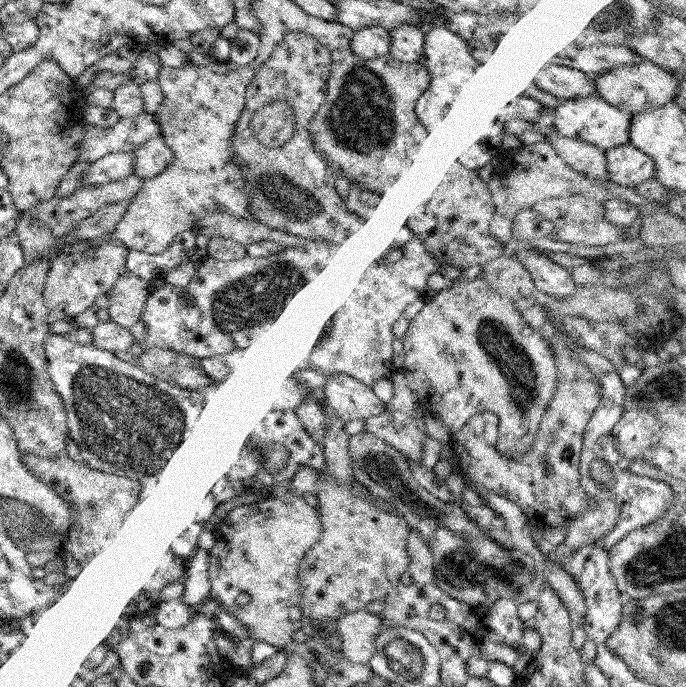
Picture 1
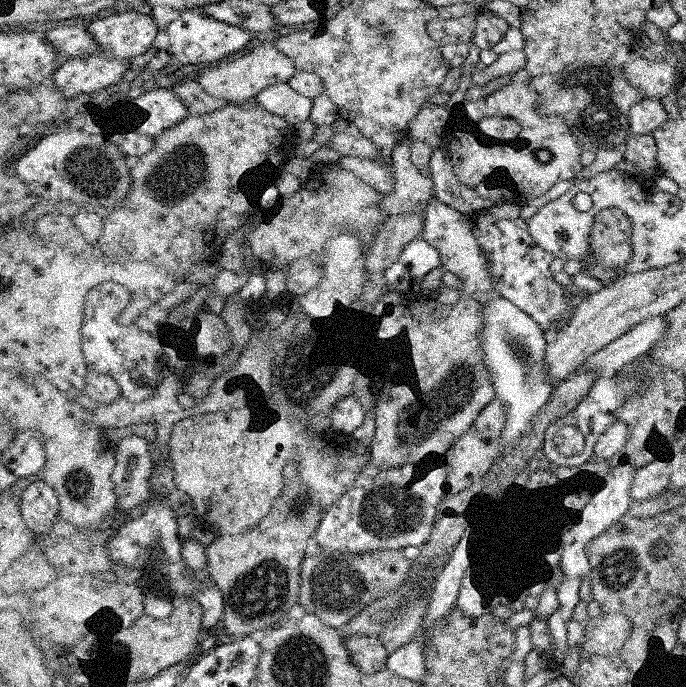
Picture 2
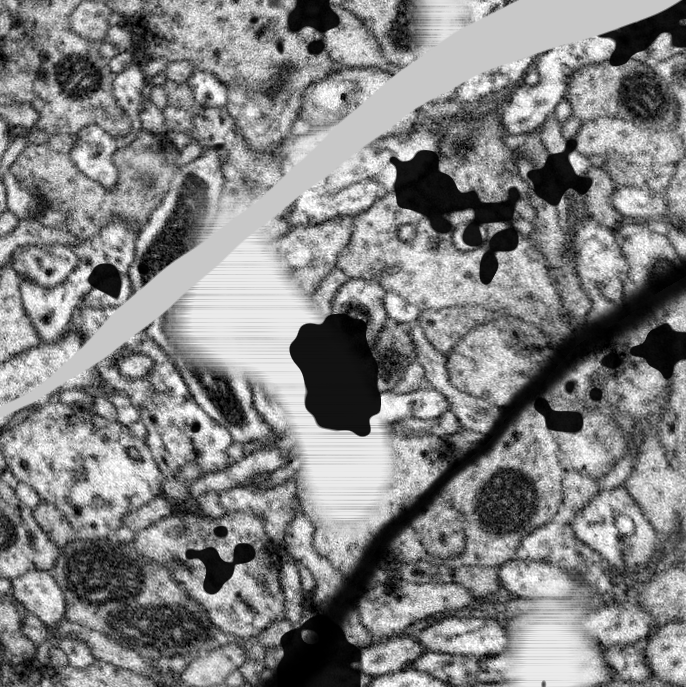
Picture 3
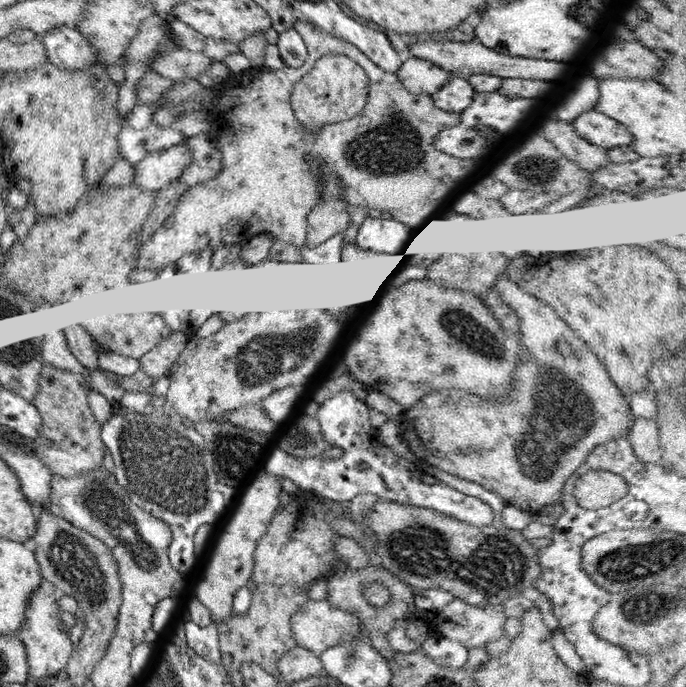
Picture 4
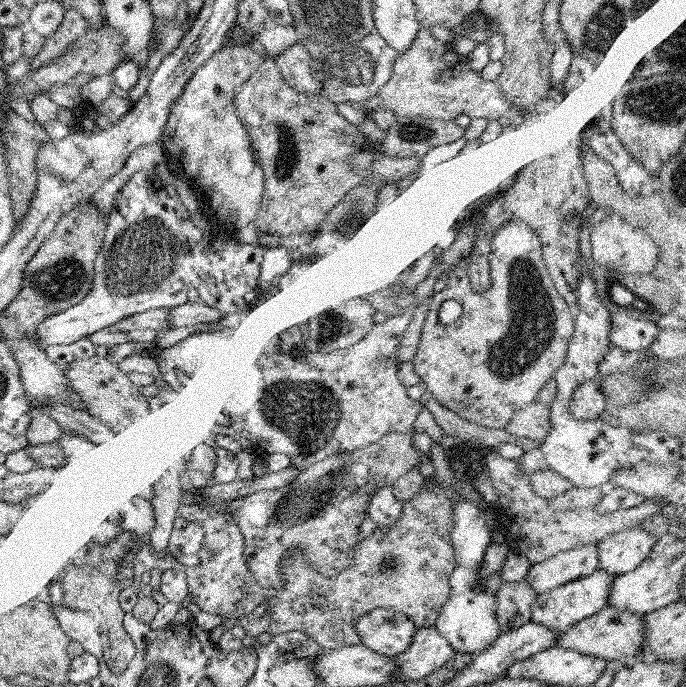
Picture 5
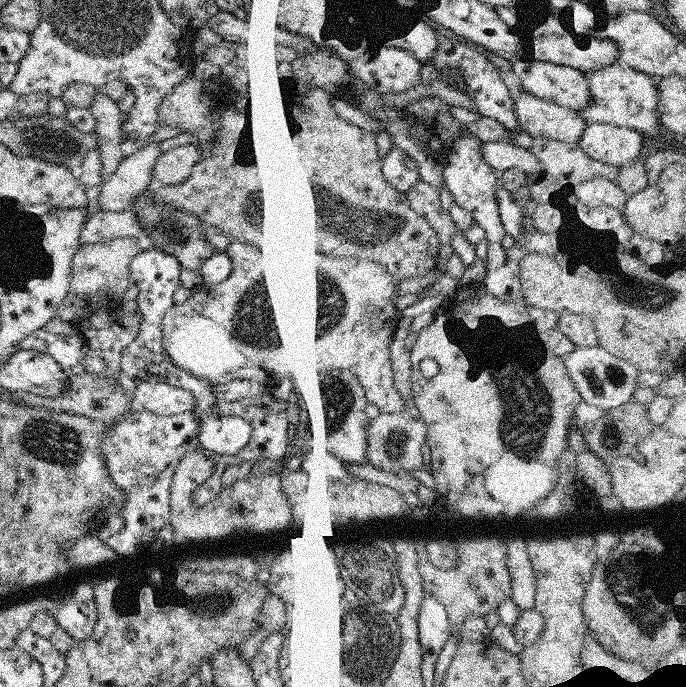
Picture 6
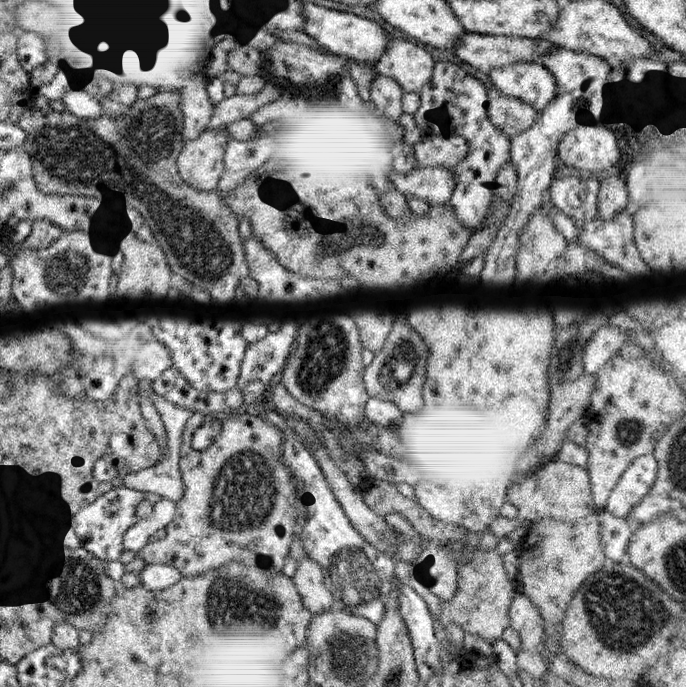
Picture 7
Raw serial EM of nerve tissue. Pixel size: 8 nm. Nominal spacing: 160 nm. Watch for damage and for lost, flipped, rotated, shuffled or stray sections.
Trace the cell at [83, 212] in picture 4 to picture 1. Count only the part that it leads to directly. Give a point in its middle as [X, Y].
[60, 216]

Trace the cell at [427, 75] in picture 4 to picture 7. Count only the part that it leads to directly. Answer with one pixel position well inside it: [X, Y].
[385, 95]

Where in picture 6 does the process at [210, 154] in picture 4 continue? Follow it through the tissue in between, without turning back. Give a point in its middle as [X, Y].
[135, 172]

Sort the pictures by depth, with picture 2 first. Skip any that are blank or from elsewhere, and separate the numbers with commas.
2, 3, 7, 6, 5, 1, 4

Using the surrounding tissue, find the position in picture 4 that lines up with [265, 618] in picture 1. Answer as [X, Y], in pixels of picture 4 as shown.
[220, 600]

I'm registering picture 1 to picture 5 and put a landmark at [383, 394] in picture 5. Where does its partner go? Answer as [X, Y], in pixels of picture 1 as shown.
[380, 313]

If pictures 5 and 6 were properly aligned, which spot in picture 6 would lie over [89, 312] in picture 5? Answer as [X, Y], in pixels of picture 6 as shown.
[74, 397]

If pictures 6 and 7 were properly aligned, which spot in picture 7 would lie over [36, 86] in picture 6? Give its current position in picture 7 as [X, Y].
[66, 94]

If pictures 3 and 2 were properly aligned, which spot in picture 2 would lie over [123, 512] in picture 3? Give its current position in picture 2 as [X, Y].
[578, 189]

